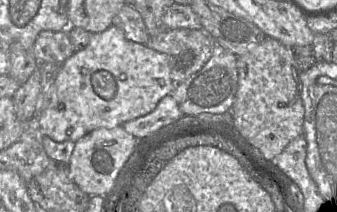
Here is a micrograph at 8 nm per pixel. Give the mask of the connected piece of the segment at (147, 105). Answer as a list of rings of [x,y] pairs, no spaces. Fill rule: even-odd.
[[[111,25],[108,29],[106,29],[103,32],[93,33],[91,35],[91,39],[90,39],[89,44],[84,49],[82,49],[82,50],[80,50],[78,52],[74,52],[73,55],[70,58],[68,58],[66,61],[64,61],[61,64],[61,68],[60,68],[60,70],[58,72],[58,75],[57,75],[57,77],[55,79],[54,85],[52,86],[52,89],[50,90],[50,97],[47,98],[47,107],[46,107],[46,109],[43,110],[39,115],[35,115],[38,118],[41,142],[42,142],[42,136],[48,136],[52,140],[54,140],[55,142],[64,142],[64,141],[76,142],[77,140],[79,140],[80,138],[82,138],[83,136],[85,136],[86,134],[88,134],[89,132],[97,129],[97,128],[114,128],[116,126],[121,126],[125,122],[134,120],[136,118],[139,118],[141,116],[145,116],[145,115],[151,113],[156,108],[157,104],[160,102],[160,100],[163,97],[165,97],[166,95],[170,94],[174,88],[175,88],[175,84],[174,84],[173,80],[171,79],[168,56],[166,54],[164,54],[164,53],[160,53],[158,51],[155,51],[155,50],[149,48],[148,46],[146,46],[144,44],[136,43],[136,42],[133,42],[133,41],[130,41],[130,40],[126,39],[125,35],[124,35],[124,32],[119,27]]]

